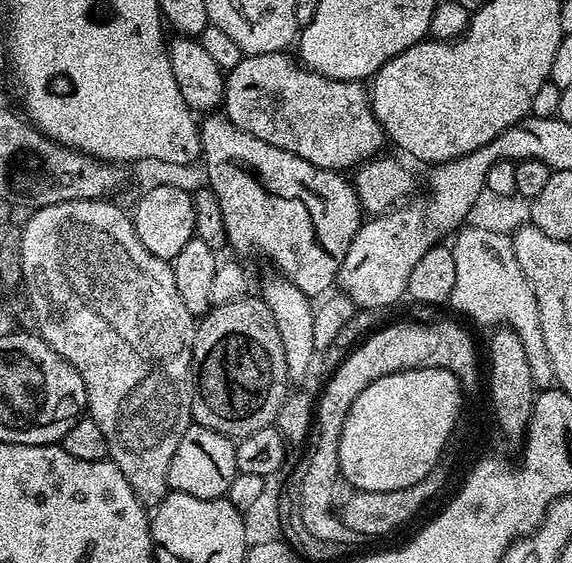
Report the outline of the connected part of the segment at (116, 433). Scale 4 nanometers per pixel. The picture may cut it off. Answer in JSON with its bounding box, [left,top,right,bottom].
[20,198,196,508]

